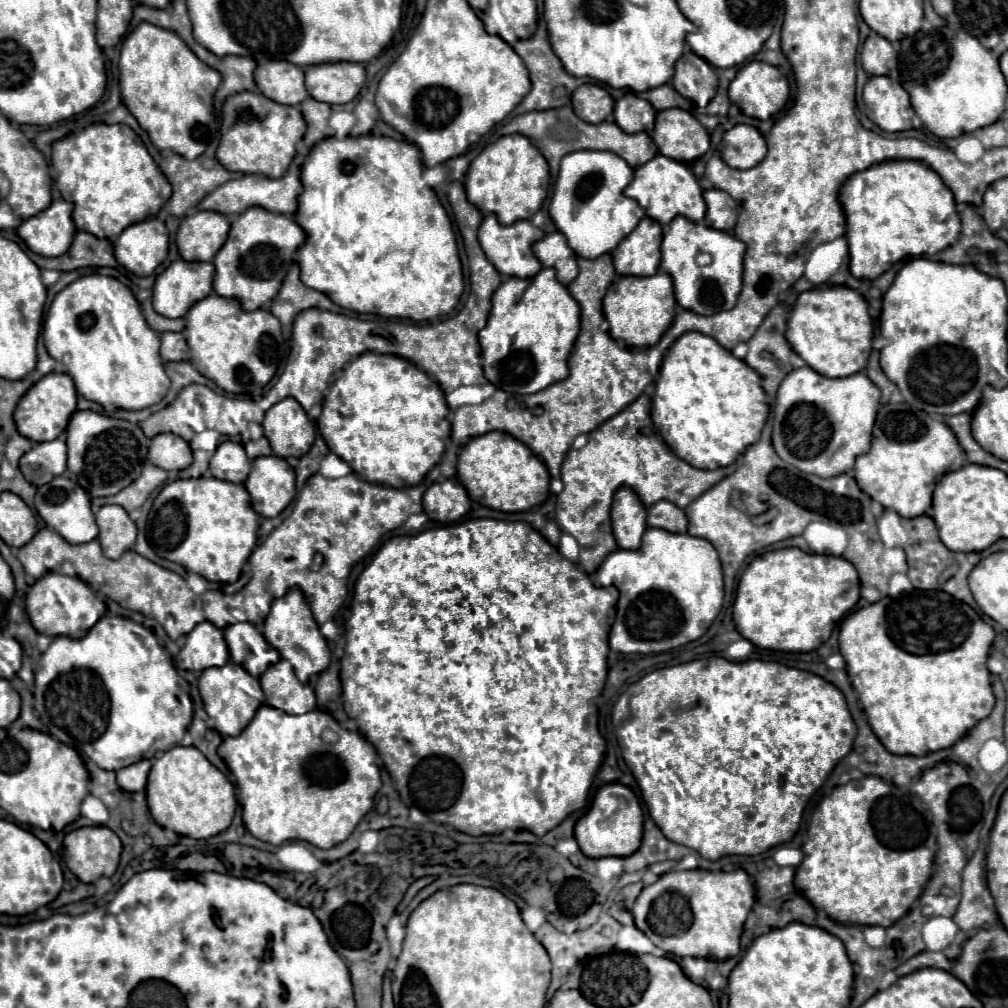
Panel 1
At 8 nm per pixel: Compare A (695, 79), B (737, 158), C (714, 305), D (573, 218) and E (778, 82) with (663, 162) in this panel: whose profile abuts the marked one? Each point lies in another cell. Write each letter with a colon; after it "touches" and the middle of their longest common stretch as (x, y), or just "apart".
A: apart
B: apart
C: touches (686, 217)
D: touches (631, 197)
E: apart

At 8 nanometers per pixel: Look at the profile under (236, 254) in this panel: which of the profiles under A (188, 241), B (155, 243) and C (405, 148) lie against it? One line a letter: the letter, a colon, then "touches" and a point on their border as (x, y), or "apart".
A: touches (224, 242)
B: apart
C: touches (304, 238)

